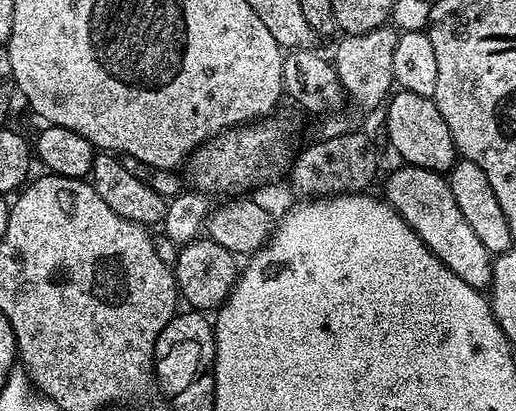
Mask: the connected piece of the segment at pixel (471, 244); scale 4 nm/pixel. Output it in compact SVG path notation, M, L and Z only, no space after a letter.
M400 165L400 170L395 170L387 178L387 183L381 191L382 197L397 211L421 236L421 240L433 252L453 276L461 276L465 284L480 292L486 291L491 284L491 263L493 256L477 240L473 228L469 228L465 216L461 216L461 208L457 208L457 200L453 200L451 183L438 170L426 170L420 166Z

